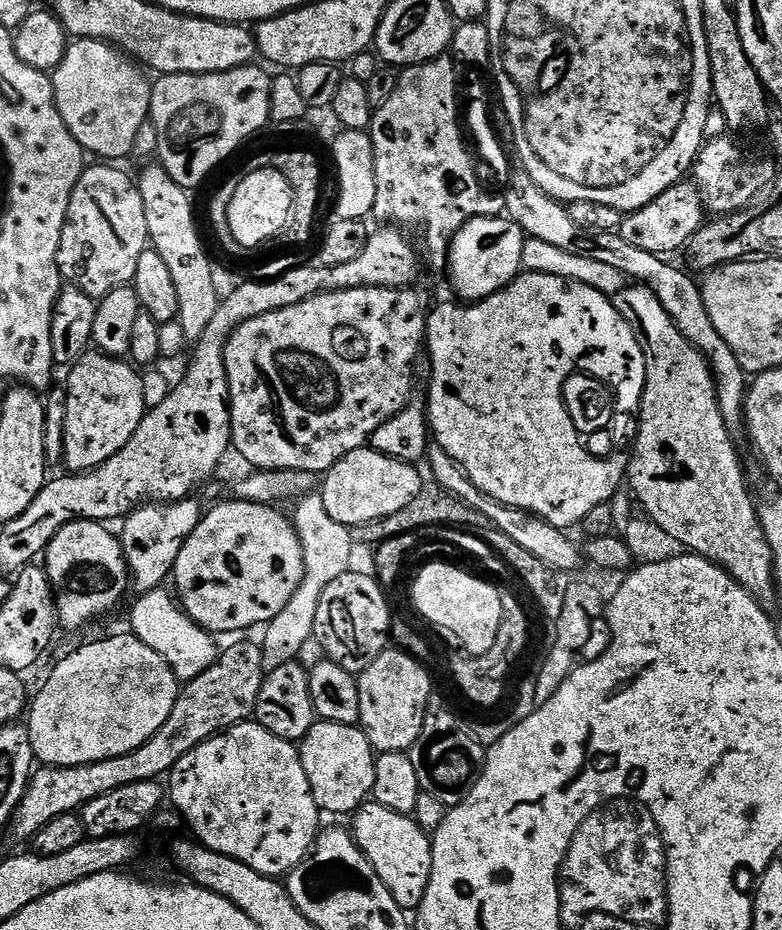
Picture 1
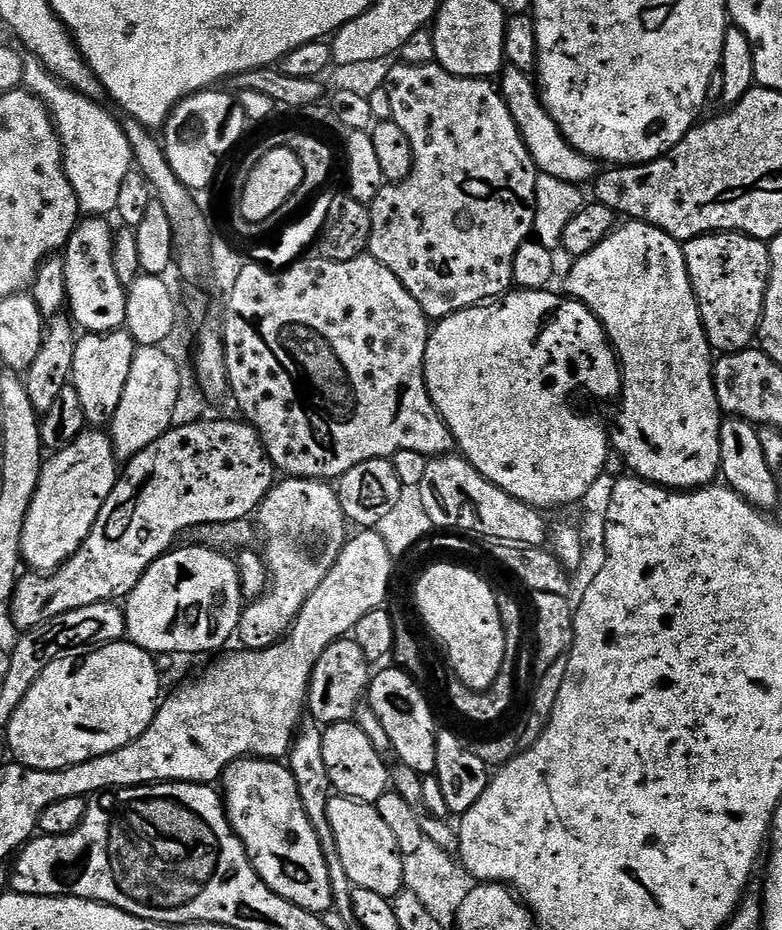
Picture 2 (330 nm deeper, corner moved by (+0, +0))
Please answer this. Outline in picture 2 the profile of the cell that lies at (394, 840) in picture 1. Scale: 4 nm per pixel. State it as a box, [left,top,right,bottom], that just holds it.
[328,794,405,901]

